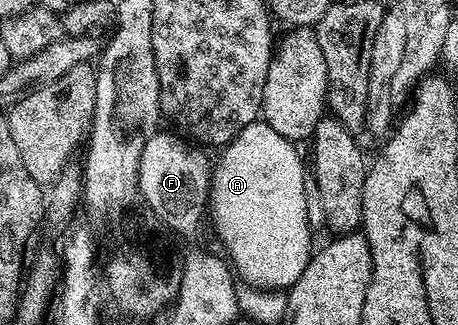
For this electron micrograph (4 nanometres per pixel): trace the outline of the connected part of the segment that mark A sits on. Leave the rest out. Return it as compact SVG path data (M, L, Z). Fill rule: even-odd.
M256 120L234 135L229 144L220 151L221 159L212 167L209 182L207 218L213 221L213 230L221 241L220 249L231 263L238 279L260 290L288 291L303 276L311 257L309 250L309 227L307 203L304 195L304 176L307 166L297 155L298 148L268 126L264 120Z

